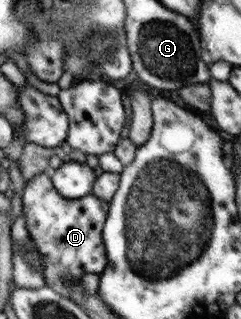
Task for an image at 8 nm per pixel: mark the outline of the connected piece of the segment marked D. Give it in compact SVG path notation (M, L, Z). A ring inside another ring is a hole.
M50 171L36 174L31 180L26 181L22 195L23 216L27 223L27 230L30 238L35 242L37 248L41 251L45 267L43 267L46 287L57 292L61 298L71 296L71 291L67 289L67 279L79 279L89 273L98 273L101 275L106 271L109 263L109 254L106 252L105 238L102 231L105 230L106 218L109 214L110 203L95 195L84 196L82 199L63 197L58 189L54 187Z

